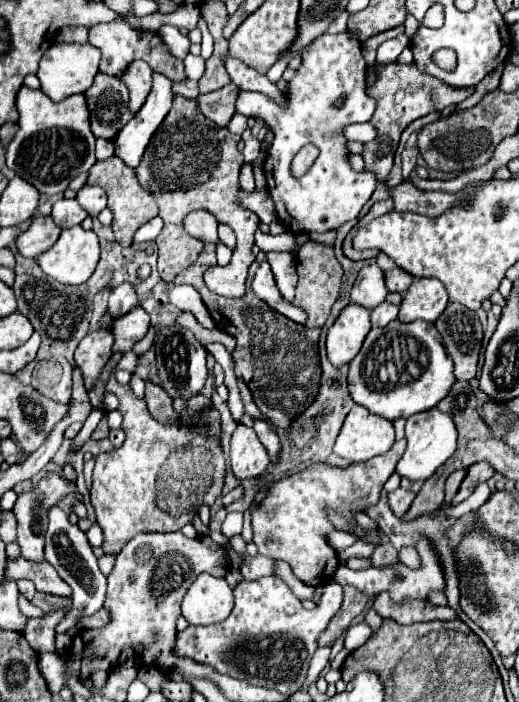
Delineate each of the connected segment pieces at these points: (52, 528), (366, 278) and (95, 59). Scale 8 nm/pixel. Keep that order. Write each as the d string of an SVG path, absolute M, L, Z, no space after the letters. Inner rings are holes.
M58 506L48 510L48 532L46 532L46 560L56 568L56 572L60 574L60 578L72 588L72 602L74 608L66 614L64 619L57 625L55 634L66 632L74 627L80 618L92 616L94 612L98 612L104 606L106 600L106 576L100 572L96 556L92 554L92 548L86 540L86 534L70 524L68 516L64 510L60 510Z
M368 264L360 270L350 298L354 304L364 308L376 308L380 302L384 302L386 294L388 288L384 284L384 272L378 268L378 264Z
M54 42L48 52L40 60L40 68L36 72L42 92L54 100L60 102L72 94L82 94L90 88L94 76L98 74L98 62L100 62L100 52L92 44L64 44L64 42Z

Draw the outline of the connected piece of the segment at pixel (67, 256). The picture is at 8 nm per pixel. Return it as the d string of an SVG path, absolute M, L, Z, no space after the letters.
M74 226L62 230L58 242L36 260L40 268L60 284L82 284L92 276L98 258L98 236L92 230Z

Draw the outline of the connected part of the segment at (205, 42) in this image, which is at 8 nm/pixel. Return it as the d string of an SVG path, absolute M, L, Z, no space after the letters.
M200 18L200 22L198 22L198 28L202 30L202 43L201 43L201 56L208 60L214 50L214 40L212 38L212 35L210 34L208 28L206 28L206 22Z

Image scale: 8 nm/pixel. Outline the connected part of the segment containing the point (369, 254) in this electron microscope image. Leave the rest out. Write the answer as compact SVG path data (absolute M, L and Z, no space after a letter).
M348 234L348 236L344 238L342 250L344 250L344 254L346 254L350 260L366 260L366 258L374 258L374 256L380 254L378 250L362 250L362 252L354 250L354 248L352 248L352 234Z

